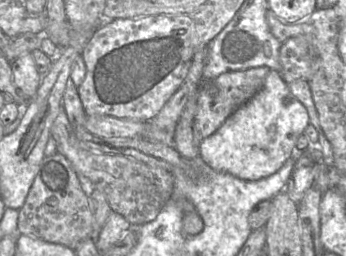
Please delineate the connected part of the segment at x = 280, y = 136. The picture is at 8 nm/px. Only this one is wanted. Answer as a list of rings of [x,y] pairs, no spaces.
[[[270,70],[256,95],[228,117],[213,135],[201,141],[199,156],[214,170],[242,180],[267,178],[295,155],[296,141],[308,125],[305,106],[292,94],[281,73]]]

